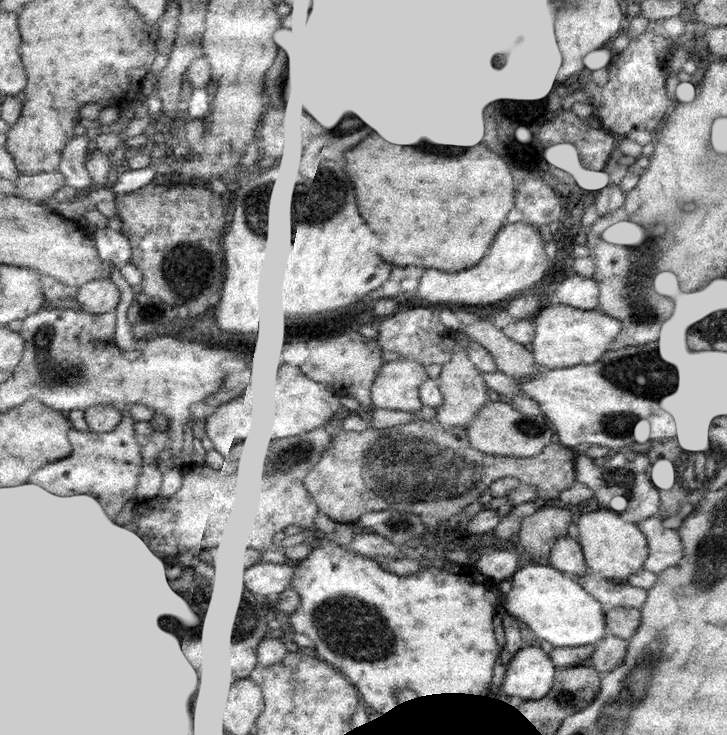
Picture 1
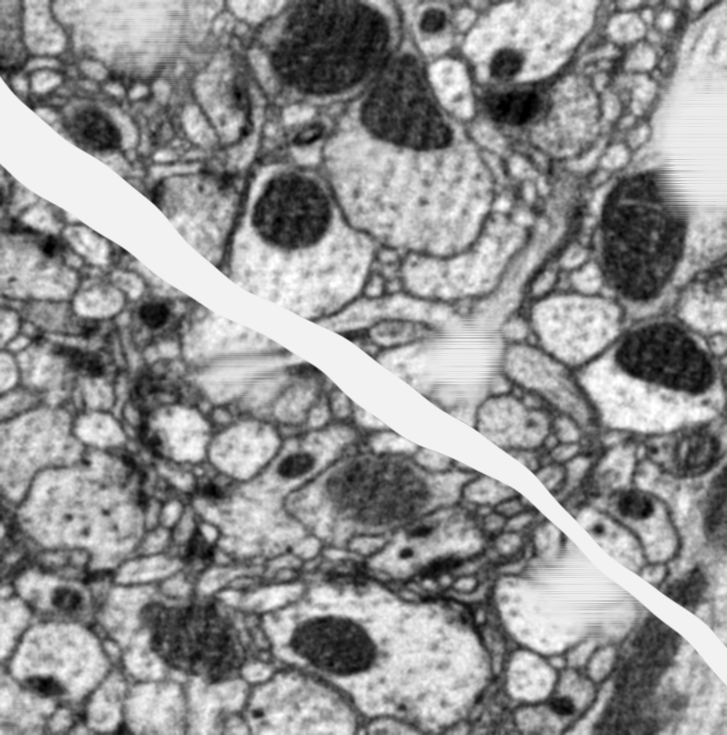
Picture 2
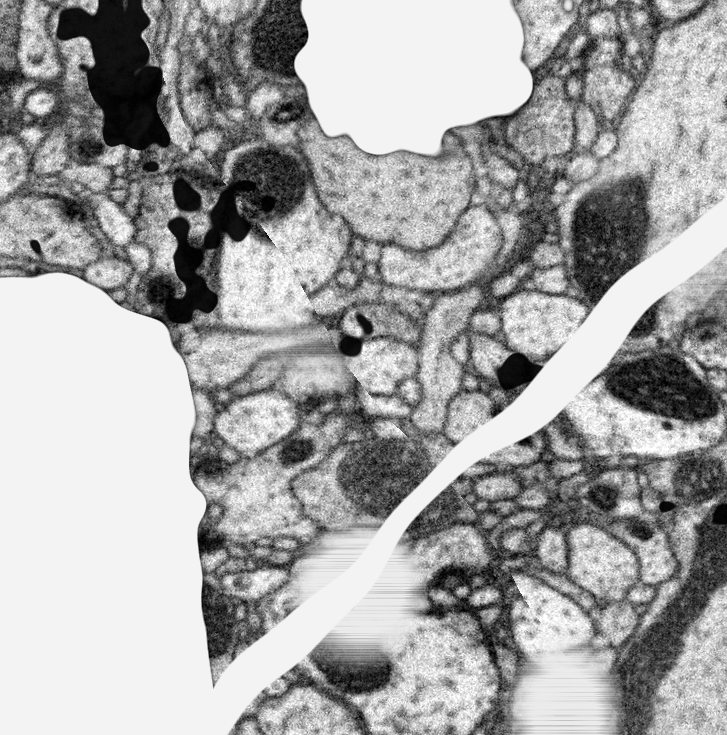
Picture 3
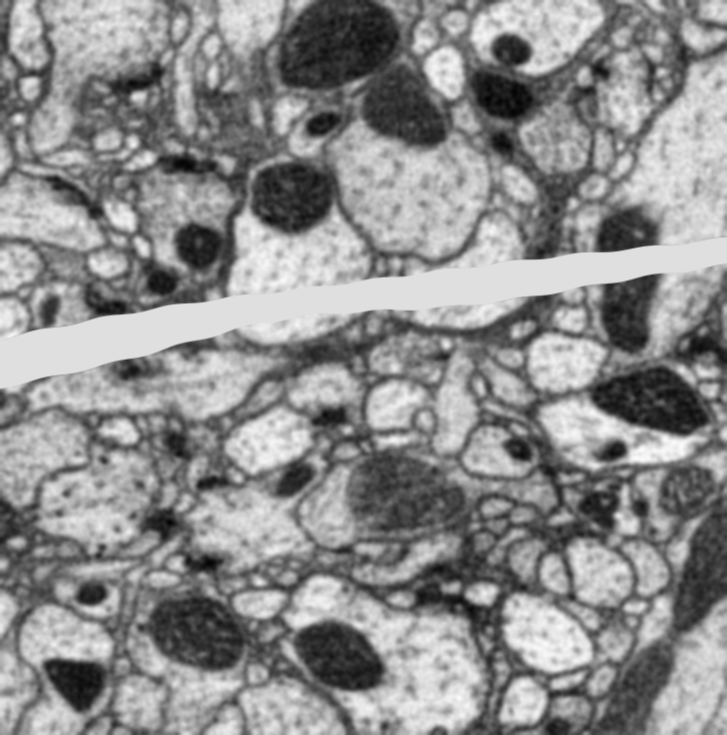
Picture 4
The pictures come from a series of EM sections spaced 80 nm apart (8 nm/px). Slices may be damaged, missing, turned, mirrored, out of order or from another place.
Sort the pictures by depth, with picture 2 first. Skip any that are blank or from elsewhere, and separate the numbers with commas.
2, 3, 4, 1

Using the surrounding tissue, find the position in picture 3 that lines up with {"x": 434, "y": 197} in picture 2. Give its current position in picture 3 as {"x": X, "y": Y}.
{"x": 411, "y": 187}

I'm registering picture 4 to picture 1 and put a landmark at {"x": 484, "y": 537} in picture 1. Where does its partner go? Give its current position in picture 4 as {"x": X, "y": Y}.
{"x": 474, "y": 562}

